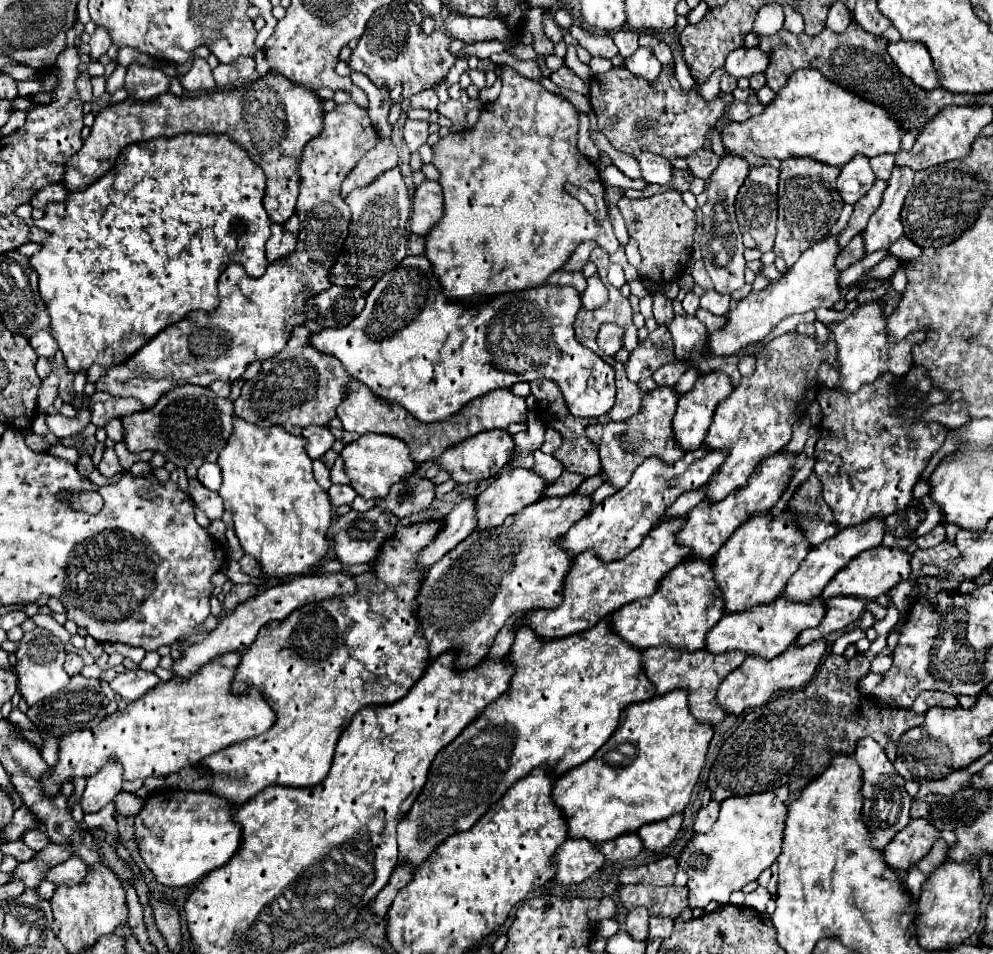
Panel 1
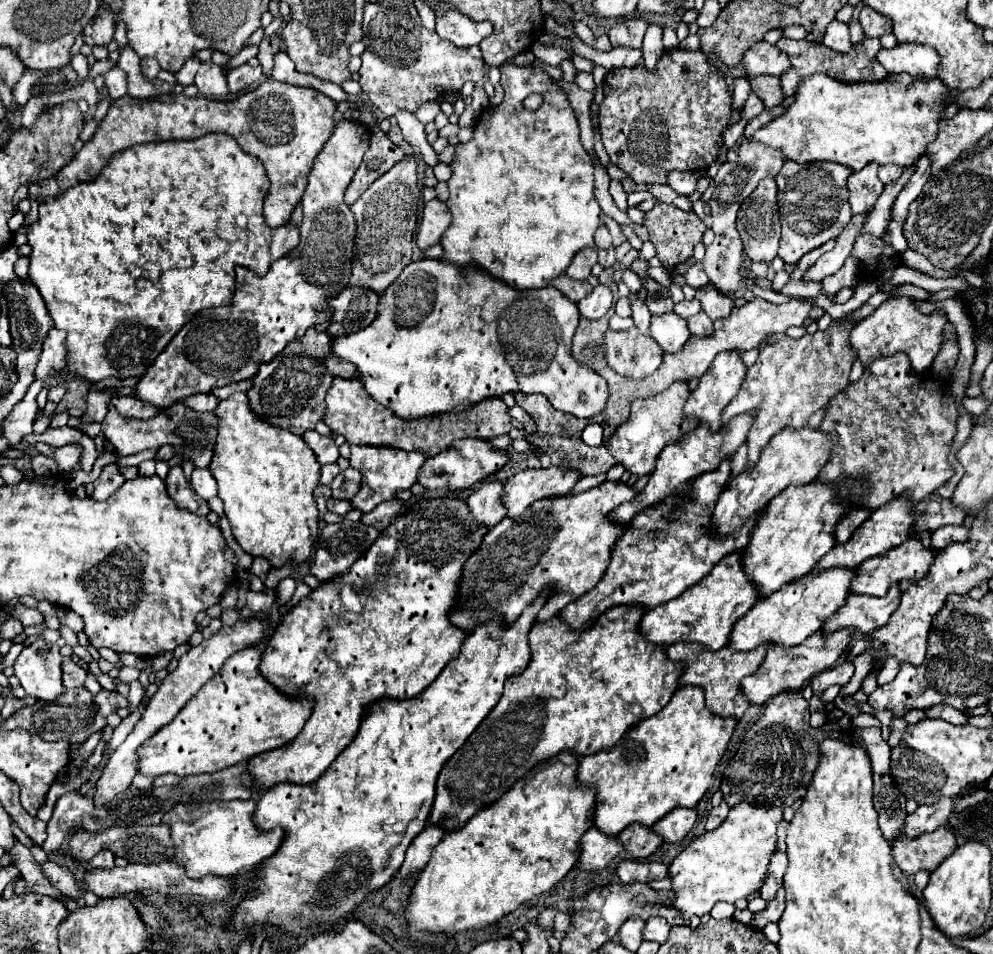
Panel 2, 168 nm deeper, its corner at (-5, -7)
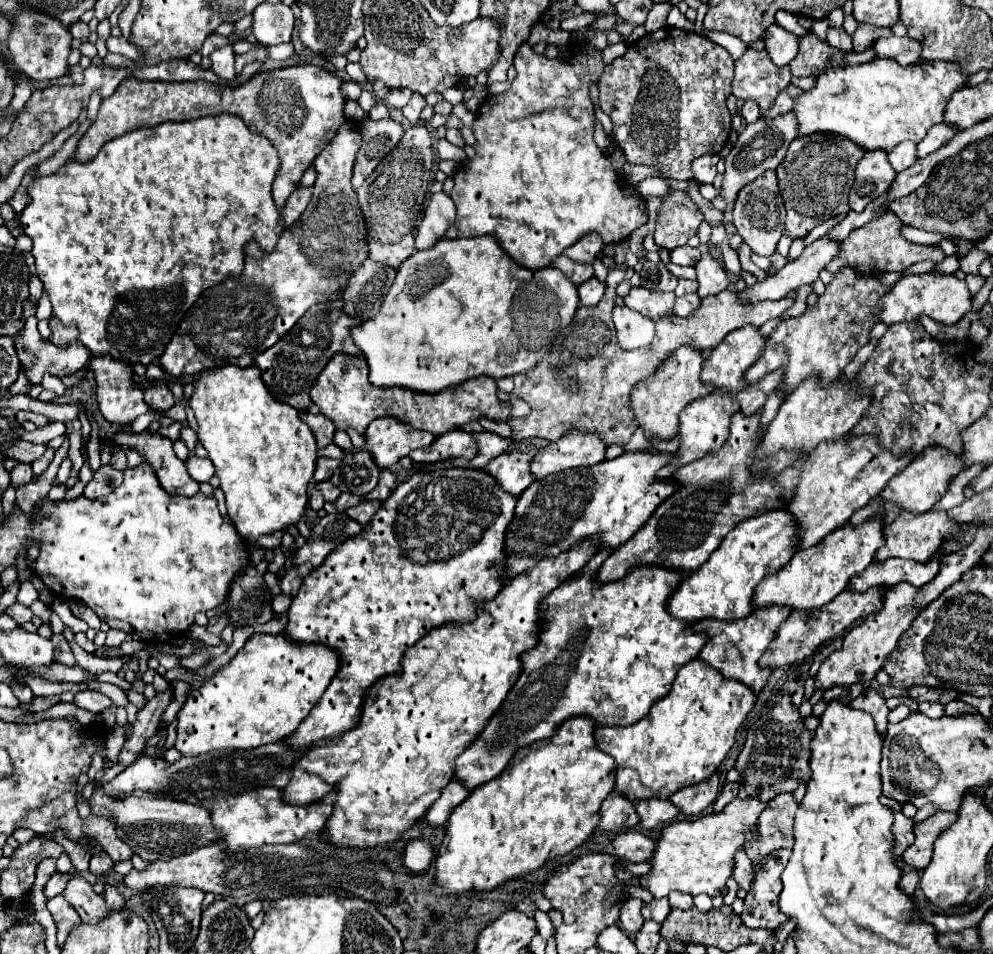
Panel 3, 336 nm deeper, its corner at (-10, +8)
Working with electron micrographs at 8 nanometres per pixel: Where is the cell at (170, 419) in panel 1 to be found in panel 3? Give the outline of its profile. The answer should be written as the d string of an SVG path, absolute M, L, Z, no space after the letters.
M97 356L97 358L91 358L89 368L95 374L97 404L99 404L99 410L105 420L115 422L115 424L131 424L137 416L149 412L149 406L143 402L141 390L135 388L135 380L131 378L133 366L129 366L121 360L113 360L111 356Z

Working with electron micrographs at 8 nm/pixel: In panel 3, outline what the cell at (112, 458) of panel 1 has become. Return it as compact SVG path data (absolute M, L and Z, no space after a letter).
M107 464L107 466L101 466L101 468L93 474L91 482L85 486L83 496L89 498L89 500L99 500L99 498L111 494L111 492L121 484L121 480L123 480L123 472L111 468L109 464Z

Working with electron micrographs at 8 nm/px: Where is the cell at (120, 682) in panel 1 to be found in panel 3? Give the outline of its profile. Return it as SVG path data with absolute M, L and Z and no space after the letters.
M81 690L81 692L75 694L75 704L77 704L79 708L85 708L85 710L89 710L89 712L99 714L99 712L103 712L107 706L111 706L111 700L109 700L105 694L101 694L101 692Z

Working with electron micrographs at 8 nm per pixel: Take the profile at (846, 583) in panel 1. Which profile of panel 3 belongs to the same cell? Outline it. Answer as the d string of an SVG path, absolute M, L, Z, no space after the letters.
M929 510L921 514L911 514L903 512L895 522L885 526L885 544L877 550L875 558L887 560L887 558L905 558L905 560L915 560L915 562L929 562L939 550L941 544L945 542L945 536L959 536L961 524L955 520L949 520L945 510Z

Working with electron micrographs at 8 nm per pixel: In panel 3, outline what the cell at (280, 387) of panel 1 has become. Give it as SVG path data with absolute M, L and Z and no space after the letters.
M321 302L309 308L303 314L303 318L289 330L289 334L285 334L275 346L271 346L269 350L261 352L255 358L255 364L261 368L265 386L271 392L271 396L285 404L291 404L299 412L305 412L313 404L309 398L309 390L313 388L313 382L317 380L325 364L337 352L343 352L349 356L363 354L353 344L353 338L351 338L351 328L357 324L361 324L361 320L345 314L343 310L331 308L329 302Z

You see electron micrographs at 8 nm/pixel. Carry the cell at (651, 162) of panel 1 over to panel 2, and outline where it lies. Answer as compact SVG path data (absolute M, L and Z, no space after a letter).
M670 171L666 183L678 193L678 195L690 195L696 191L696 181L700 179L698 171Z

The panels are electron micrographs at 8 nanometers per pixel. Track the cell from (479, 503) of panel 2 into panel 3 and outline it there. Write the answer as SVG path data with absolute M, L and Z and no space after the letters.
M513 450L513 452L499 454L483 470L489 472L493 478L497 478L497 482L505 492L519 496L535 480L533 474L529 472L531 460L533 456L529 452Z

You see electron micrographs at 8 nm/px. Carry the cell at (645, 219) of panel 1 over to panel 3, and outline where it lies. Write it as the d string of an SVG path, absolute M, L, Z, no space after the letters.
M673 190L671 196L663 198L653 234L655 244L665 250L683 246L691 236L697 234L701 222L703 214L697 204L689 198L689 194L683 190Z

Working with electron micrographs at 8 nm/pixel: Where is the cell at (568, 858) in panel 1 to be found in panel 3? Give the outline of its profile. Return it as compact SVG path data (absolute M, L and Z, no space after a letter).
M611 792L603 806L601 806L601 824L599 828L603 832L625 832L639 824L639 816L635 810L635 804L631 800L625 800L619 792Z

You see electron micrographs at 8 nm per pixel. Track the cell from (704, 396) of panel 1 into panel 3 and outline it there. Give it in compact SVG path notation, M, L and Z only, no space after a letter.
M745 326L745 328L737 328L737 332L729 332L729 336L725 336L725 340L705 360L701 380L713 384L715 388L727 388L731 394L737 394L739 390L745 388L745 372L763 354L765 344L767 338L753 326Z

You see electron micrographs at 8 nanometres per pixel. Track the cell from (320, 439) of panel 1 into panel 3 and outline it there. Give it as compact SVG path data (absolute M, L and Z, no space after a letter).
M301 412L299 416L311 428L311 432L315 436L315 442L317 442L317 448L325 448L325 446L329 446L333 442L335 424L327 416L309 414L309 412Z

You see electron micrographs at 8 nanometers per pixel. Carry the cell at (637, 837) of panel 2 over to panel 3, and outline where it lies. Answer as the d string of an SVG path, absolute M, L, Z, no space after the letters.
M639 800L637 812L641 816L641 824L651 830L659 824L675 820L679 814L679 808L671 800Z

